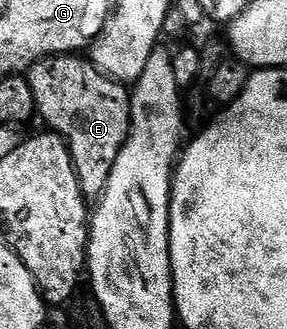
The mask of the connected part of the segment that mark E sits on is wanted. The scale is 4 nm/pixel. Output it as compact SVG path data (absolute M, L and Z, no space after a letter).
M76 54L41 59L27 72L34 104L50 132L66 140L86 200L100 200L111 169L129 136L131 91L124 83L98 71L88 58Z

